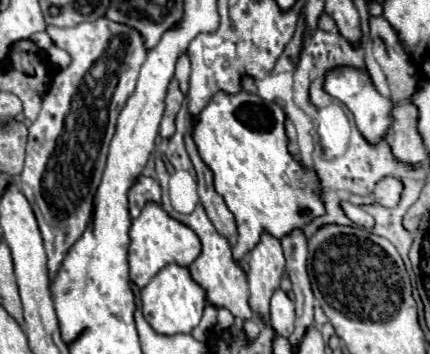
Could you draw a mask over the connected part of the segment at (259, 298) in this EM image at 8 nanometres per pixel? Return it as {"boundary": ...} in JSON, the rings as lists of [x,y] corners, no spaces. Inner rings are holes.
{"boundary":[[[262,235],[260,243],[248,253],[248,285],[250,309],[262,323],[270,323],[270,297],[280,287],[284,273],[282,245],[272,235]]]}

